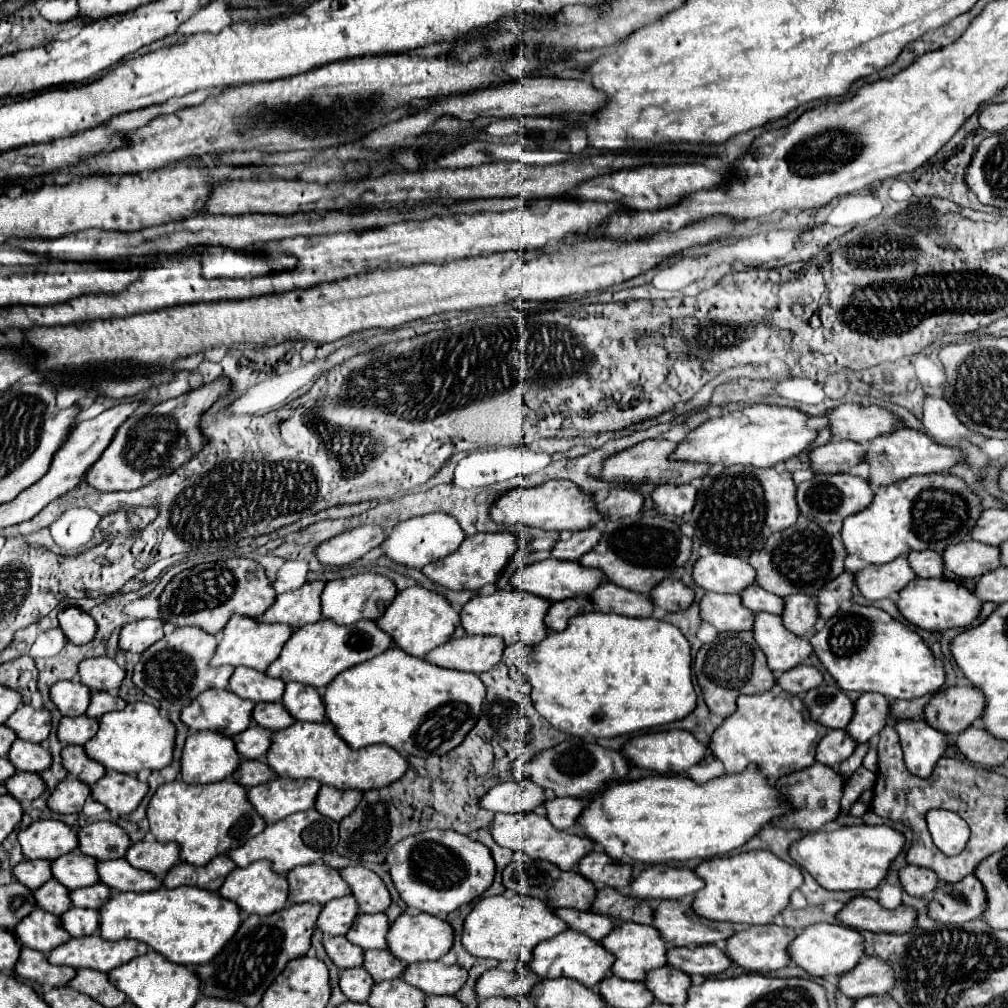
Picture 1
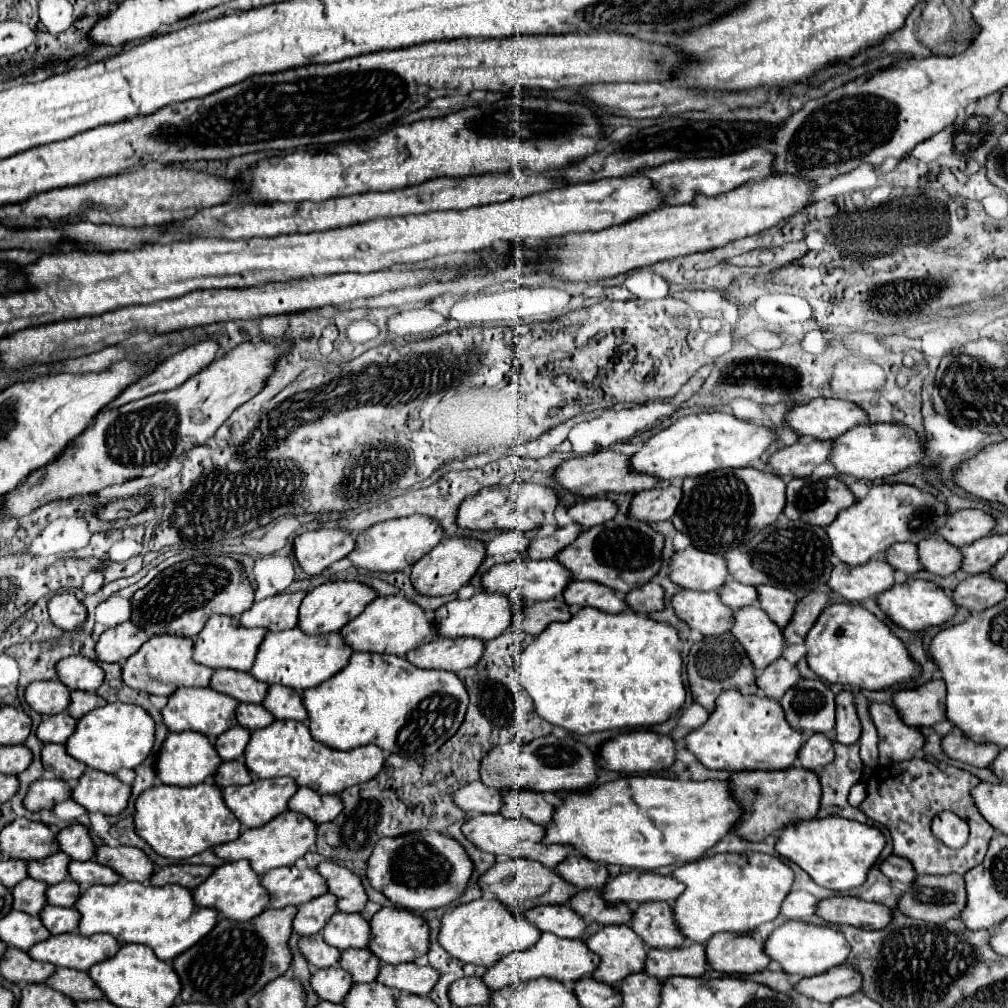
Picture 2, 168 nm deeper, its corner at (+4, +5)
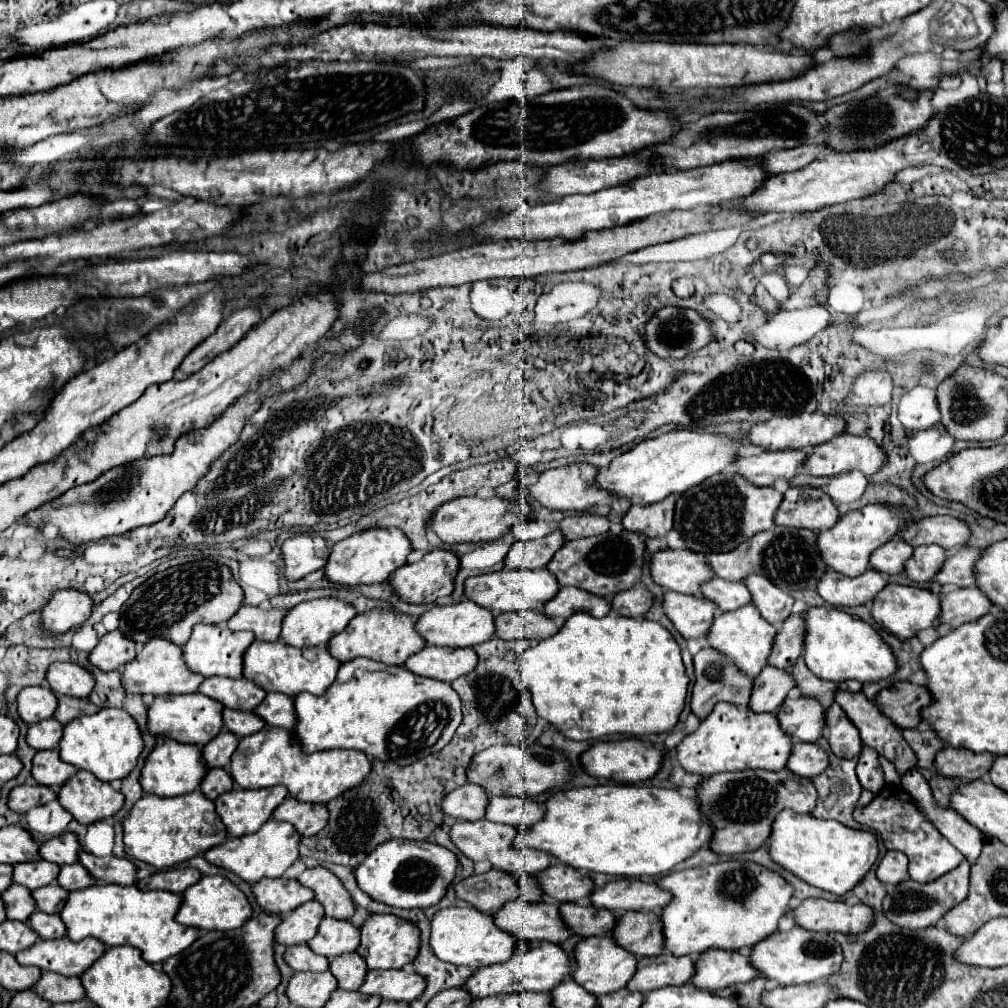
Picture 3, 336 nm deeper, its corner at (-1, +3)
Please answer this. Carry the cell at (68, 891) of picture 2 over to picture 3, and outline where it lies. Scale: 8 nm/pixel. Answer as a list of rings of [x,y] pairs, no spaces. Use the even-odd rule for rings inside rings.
[[[49,884],[49,886],[37,888],[37,890],[31,892],[37,910],[41,910],[45,914],[59,914],[59,910],[65,904],[65,896],[67,894],[69,892],[61,890],[61,886],[57,886],[57,884]]]

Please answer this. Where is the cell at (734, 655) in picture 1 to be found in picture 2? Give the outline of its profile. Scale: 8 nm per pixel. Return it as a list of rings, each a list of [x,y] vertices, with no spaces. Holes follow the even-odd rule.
[[[724,632],[720,636],[706,636],[704,640],[696,642],[688,654],[688,682],[692,690],[694,702],[702,704],[708,712],[714,712],[716,698],[724,690],[738,690],[742,694],[756,694],[756,676],[752,662],[748,660],[748,654],[744,648],[740,648],[740,642],[732,636],[732,632]]]

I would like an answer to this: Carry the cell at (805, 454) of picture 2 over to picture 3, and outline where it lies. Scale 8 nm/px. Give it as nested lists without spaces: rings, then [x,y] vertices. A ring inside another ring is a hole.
[[[777,450],[761,452],[749,458],[739,456],[737,462],[733,462],[733,468],[755,486],[773,486],[777,480],[791,480],[803,460],[803,450]]]

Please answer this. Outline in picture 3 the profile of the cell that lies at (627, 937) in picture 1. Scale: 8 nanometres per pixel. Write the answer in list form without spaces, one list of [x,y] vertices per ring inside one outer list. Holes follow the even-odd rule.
[[[591,936],[579,940],[579,944],[573,950],[573,962],[575,962],[575,970],[569,978],[581,984],[593,996],[611,994],[625,988],[637,968],[637,958],[627,950],[621,950],[621,946],[617,946],[611,936]]]

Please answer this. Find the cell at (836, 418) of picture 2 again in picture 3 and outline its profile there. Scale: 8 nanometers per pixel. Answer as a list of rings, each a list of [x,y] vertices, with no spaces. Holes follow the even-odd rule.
[[[803,412],[797,416],[773,416],[771,420],[761,422],[751,430],[747,430],[747,438],[751,444],[761,446],[763,450],[787,450],[787,448],[807,450],[835,438],[837,434],[843,432],[843,428],[845,428],[845,420],[841,416],[821,416],[819,412],[813,412],[813,414]]]

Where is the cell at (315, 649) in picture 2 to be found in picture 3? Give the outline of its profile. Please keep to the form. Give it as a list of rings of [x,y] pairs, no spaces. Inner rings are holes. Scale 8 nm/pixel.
[[[253,642],[249,650],[243,654],[243,676],[253,680],[265,692],[281,692],[287,696],[297,696],[299,692],[309,694],[323,694],[327,686],[333,684],[335,674],[339,670],[339,662],[329,656],[325,646],[311,646],[311,648],[293,648],[277,642]]]

